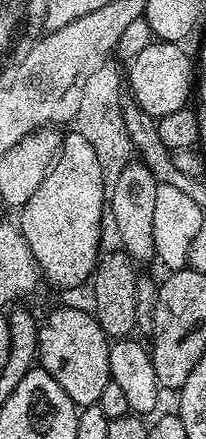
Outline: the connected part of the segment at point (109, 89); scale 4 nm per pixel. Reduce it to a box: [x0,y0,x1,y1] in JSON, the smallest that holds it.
[74,62,134,190]

